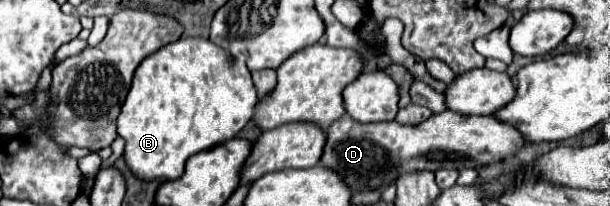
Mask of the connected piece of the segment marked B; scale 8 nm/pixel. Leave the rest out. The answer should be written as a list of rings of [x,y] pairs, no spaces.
[[[181,37],[151,53],[135,69],[133,85],[117,117],[117,133],[125,139],[125,161],[141,179],[177,179],[187,157],[235,137],[253,117],[257,89],[243,59],[235,59],[205,37]]]

